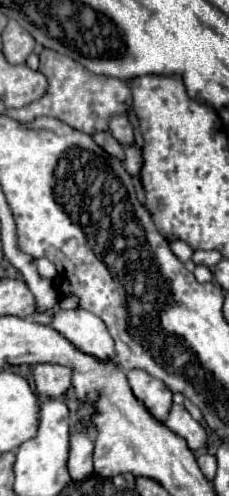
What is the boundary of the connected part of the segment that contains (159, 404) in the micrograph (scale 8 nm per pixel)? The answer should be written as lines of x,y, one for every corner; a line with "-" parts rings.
130,370
126,376
128,376
134,396
144,402
144,406
152,412
154,418
164,422
166,414
170,412
170,406
172,406
170,388
166,388
164,382
156,380
154,376
146,374
144,370

